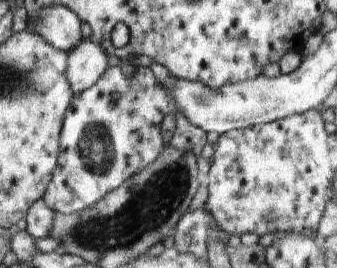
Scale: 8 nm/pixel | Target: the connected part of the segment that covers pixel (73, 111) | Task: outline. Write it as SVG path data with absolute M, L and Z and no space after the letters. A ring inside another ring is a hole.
M119 64L107 67L93 86L71 99L71 104L64 114L59 135L57 166L53 169L50 183L41 199L52 211L63 214L78 213L84 208L93 206L107 192L117 188L130 176L151 164L166 145L177 150L187 150L188 153L199 156L208 151L208 143L211 139L212 137L201 130L201 127L197 128L194 124L187 122L171 94L160 82L157 82L149 67L137 66L133 76L125 76ZM167 114L175 115L175 130L168 144L163 140L163 132L161 132L161 122Z

